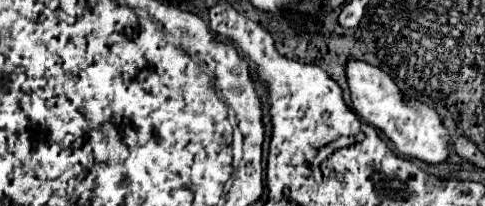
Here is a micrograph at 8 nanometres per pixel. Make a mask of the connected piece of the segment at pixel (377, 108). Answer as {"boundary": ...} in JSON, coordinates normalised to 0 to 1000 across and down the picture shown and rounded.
{"boundary":[[[715,296],[711,374],[724,451],[724,510],[736,539],[736,558],[761,607],[786,626],[794,665],[802,665],[814,694],[814,723],[831,762],[860,762],[876,791],[922,782],[930,733],[930,665],[897,529],[856,481],[835,481],[835,461],[823,442],[810,383],[781,325],[765,325],[761,306]]]}

